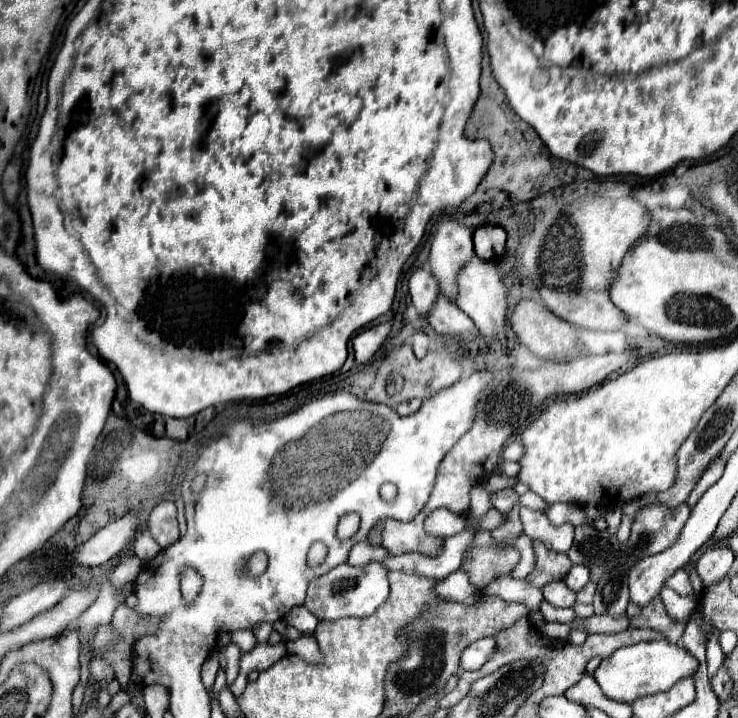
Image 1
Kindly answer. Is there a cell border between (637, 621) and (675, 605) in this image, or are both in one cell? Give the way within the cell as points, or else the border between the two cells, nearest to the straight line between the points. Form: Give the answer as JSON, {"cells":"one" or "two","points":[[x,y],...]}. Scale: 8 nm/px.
{"cells":"two","points":[[660,594],[666,612],[668,613],[668,616],[670,616],[670,618],[673,621],[676,621],[677,623],[686,624]]}

